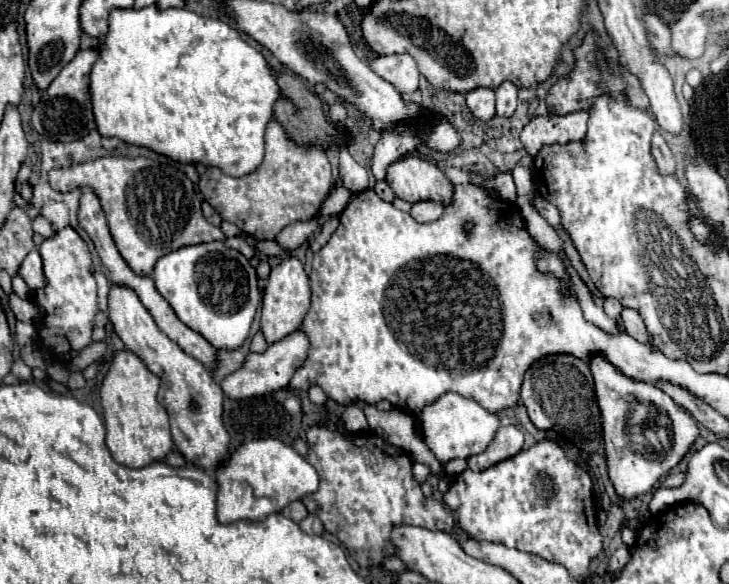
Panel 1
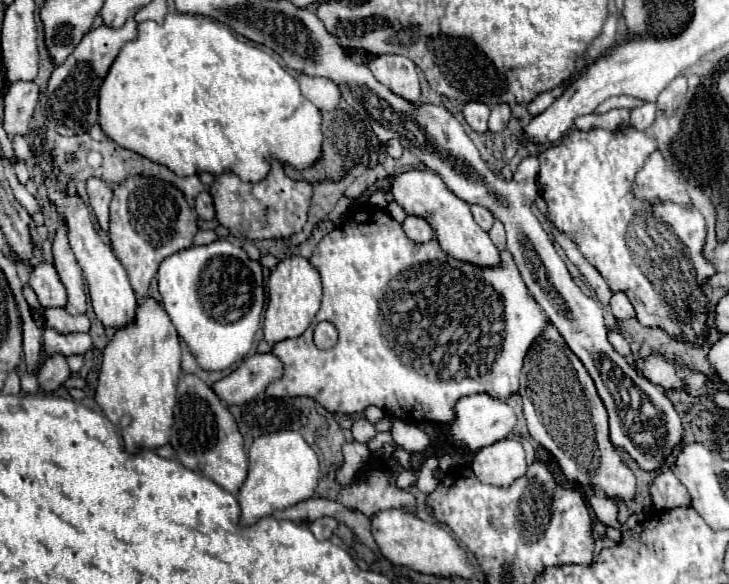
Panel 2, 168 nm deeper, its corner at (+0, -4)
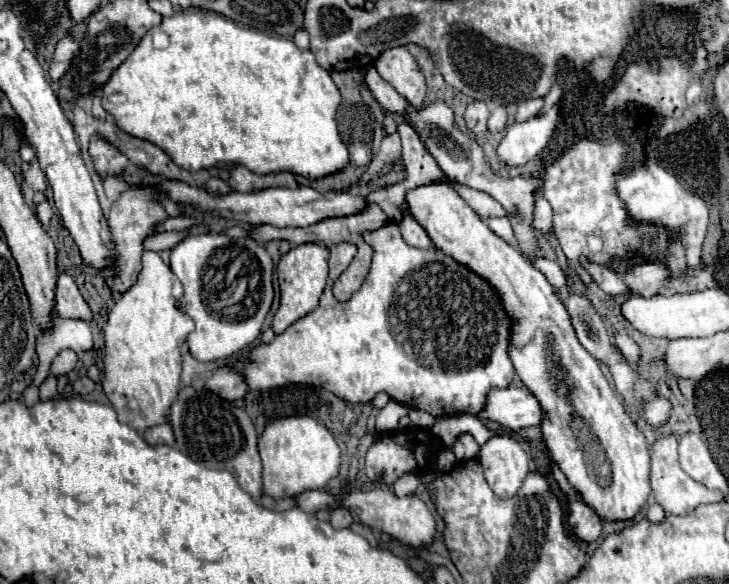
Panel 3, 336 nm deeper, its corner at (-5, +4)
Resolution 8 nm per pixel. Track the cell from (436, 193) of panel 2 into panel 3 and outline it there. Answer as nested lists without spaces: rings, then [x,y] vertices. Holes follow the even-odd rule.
[[[447,182],[407,190],[405,200],[409,214],[427,230],[441,252],[453,256],[499,290],[513,320],[509,356],[515,372],[547,412],[541,432],[551,460],[601,518],[631,520],[647,504],[651,492],[647,442],[625,412],[621,398],[611,390],[599,362],[579,344],[553,286],[511,244],[499,238]]]

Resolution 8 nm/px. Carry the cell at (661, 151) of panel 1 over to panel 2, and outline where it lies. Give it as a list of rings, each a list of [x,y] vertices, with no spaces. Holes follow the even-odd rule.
[[[656,150],[634,178],[632,194],[646,202],[676,202],[684,208],[694,208],[682,180],[668,170],[662,154]]]

